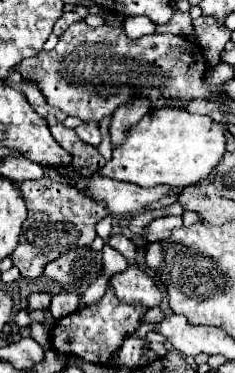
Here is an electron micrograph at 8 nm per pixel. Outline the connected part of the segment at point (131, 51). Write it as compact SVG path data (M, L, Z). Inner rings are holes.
M85 21L73 23L53 51L41 51L31 59L21 61L17 71L23 79L39 85L47 101L81 121L101 121L135 95L145 95L155 103L159 97L173 99L171 107L191 99L205 99L219 93L219 87L205 83L207 65L199 45L179 35L147 35L131 41L123 27L89 27Z

